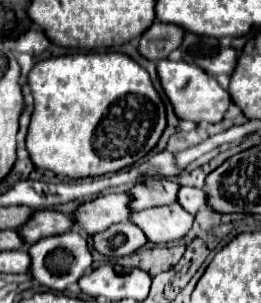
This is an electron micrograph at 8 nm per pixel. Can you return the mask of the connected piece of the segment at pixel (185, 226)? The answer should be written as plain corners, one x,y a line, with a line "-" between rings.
177,202
141,210
131,216
131,222
135,222
153,244
169,244
183,238
191,230
193,220
195,216
183,210

